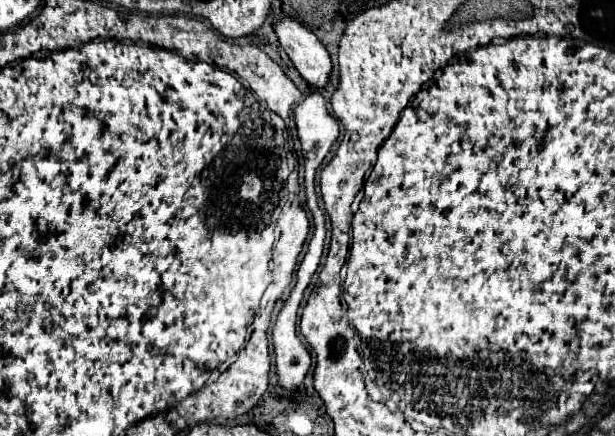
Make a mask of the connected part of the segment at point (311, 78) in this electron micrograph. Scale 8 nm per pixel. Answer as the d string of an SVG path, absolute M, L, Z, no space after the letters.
M292 17L276 23L276 35L302 79L316 89L324 89L330 83L332 61L318 37Z

